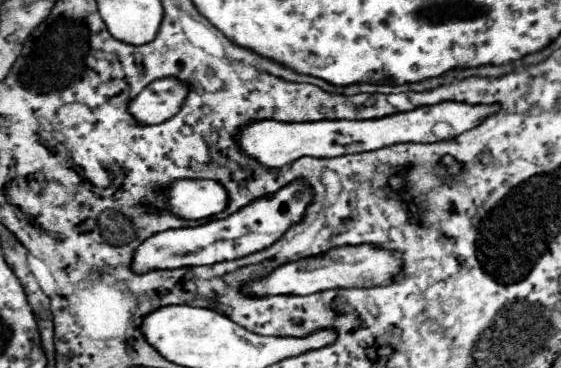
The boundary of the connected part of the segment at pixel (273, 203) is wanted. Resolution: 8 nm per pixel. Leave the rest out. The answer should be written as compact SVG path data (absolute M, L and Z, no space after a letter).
M294 180L292 184L280 188L276 196L264 196L260 200L254 200L252 204L244 206L242 210L234 212L224 220L210 220L196 228L166 230L150 236L134 252L132 270L148 272L156 268L180 268L180 266L192 268L242 258L246 254L264 250L272 246L280 236L284 236L284 232L288 232L292 224L304 220L308 204L312 204L312 188L308 188L308 184L300 184L300 180Z

